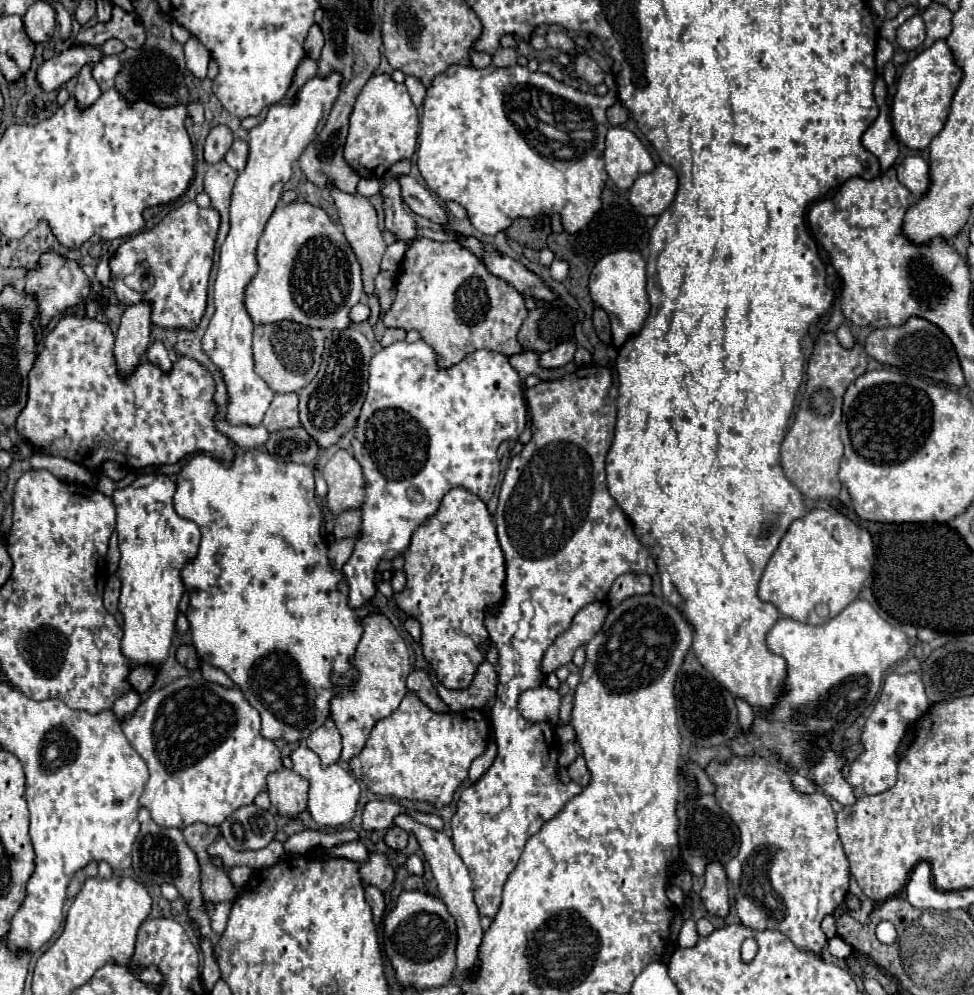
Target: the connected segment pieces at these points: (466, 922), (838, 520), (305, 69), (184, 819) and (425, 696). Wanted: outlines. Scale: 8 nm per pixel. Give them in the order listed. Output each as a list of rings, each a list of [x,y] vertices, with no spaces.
[[[398,814],[394,818],[394,824],[404,828],[404,830],[412,830],[422,846],[422,852],[434,872],[434,878],[438,882],[438,890],[440,890],[440,896],[448,908],[448,912],[454,916],[456,920],[456,926],[458,926],[458,944],[456,944],[456,962],[458,962],[458,974],[468,974],[472,970],[476,970],[478,966],[478,946],[482,942],[482,926],[480,926],[480,914],[478,914],[478,908],[474,904],[474,898],[472,898],[472,880],[470,880],[470,874],[468,874],[468,868],[464,866],[462,858],[456,854],[454,850],[454,844],[452,840],[444,834],[444,832],[438,832],[438,830],[432,830],[428,826],[422,826],[418,824],[416,820],[412,820],[408,814]]]
[[[816,508],[790,524],[762,574],[758,596],[772,602],[788,618],[824,624],[858,598],[872,566],[874,544],[870,532],[844,514]]]
[[[304,58],[302,64],[298,66],[298,70],[296,70],[296,76],[294,76],[294,82],[292,82],[290,90],[286,93],[287,103],[290,103],[294,99],[296,90],[300,90],[306,80],[310,80],[310,78],[316,76],[316,72],[318,72],[318,60]]]
[[[178,678],[140,702],[132,718],[122,722],[122,732],[150,770],[140,806],[164,828],[184,830],[194,822],[204,822],[208,826],[222,824],[236,808],[252,804],[256,794],[266,790],[266,776],[282,768],[278,746],[260,736],[260,714],[250,706],[238,686],[224,688],[202,678]]]
[[[412,670],[408,674],[406,686],[408,686],[408,690],[416,692],[420,696],[420,700],[424,700],[434,712],[450,712],[448,706],[438,696],[438,692],[436,692],[436,688],[434,688],[428,672],[424,672],[424,670]]]

